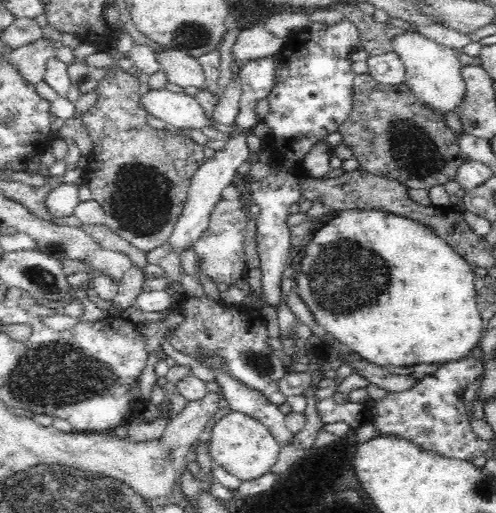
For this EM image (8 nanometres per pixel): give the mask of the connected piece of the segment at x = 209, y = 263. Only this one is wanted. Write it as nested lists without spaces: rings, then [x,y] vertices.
[[[221,199],[210,212],[208,228],[201,234],[201,237],[194,243],[194,250],[199,256],[199,268],[205,276],[209,276],[217,284],[235,284],[237,280],[247,279],[247,260],[243,250],[243,240],[247,227],[247,215],[241,203],[235,199]]]

